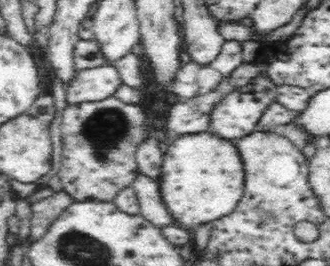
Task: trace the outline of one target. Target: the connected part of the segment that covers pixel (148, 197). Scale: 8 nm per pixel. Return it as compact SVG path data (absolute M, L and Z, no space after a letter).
M143 173L135 175L135 180L129 185L135 191L139 214L156 227L172 224L167 207L162 206L159 196L159 185L156 179Z

